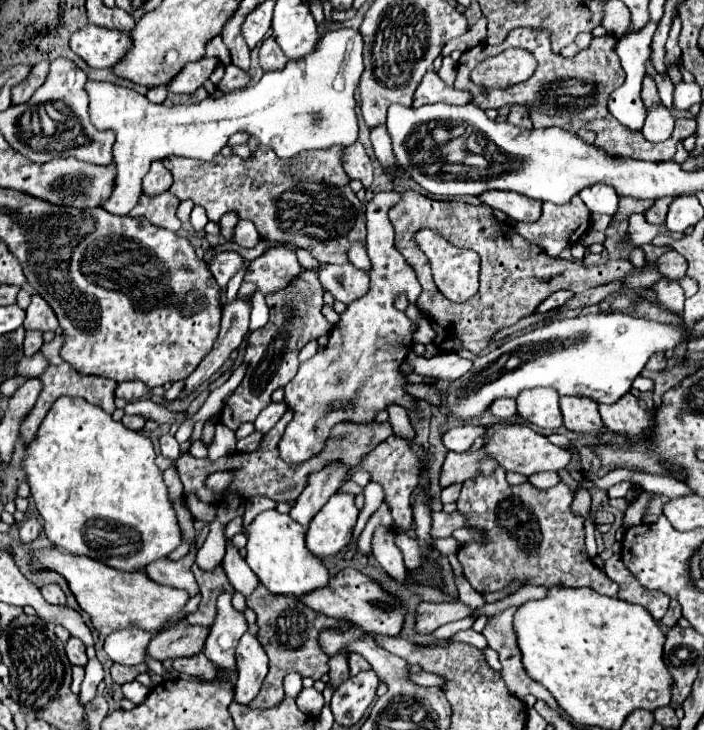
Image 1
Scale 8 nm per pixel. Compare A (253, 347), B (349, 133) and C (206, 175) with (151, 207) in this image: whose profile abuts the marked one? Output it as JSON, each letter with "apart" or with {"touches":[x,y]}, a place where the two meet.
{"A":"apart","B":{"touches":[136,203]},"C":{"touches":[174,195]}}

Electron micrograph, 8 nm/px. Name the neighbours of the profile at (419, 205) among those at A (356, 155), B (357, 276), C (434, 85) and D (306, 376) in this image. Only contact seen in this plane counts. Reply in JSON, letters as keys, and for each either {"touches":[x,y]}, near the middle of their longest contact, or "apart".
{"A":"apart","B":"apart","C":"apart","D":{"touches":[394,241]}}

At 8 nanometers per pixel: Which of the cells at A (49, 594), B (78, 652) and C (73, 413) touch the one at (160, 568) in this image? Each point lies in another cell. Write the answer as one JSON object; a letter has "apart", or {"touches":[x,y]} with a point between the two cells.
{"A":"apart","B":"apart","C":{"touches":[154,561]}}

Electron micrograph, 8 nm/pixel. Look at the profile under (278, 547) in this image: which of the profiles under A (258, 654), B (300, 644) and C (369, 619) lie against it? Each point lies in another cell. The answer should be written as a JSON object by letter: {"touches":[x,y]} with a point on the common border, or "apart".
{"A":"apart","B":{"touches":[274,593]},"C":{"touches":[316,589]}}

